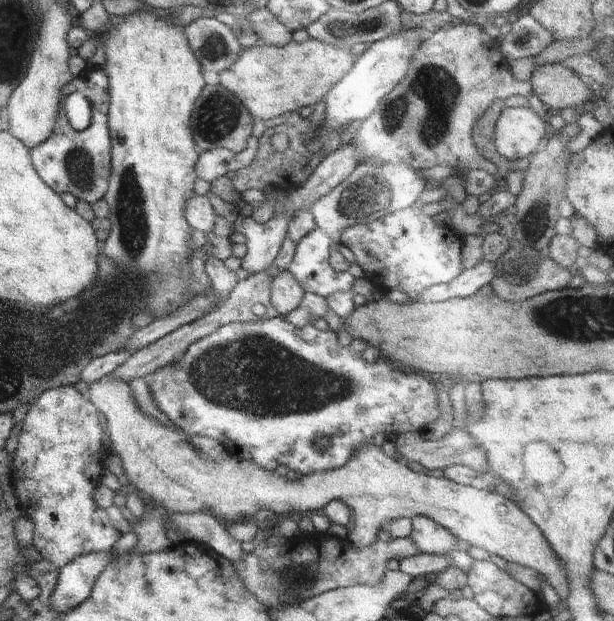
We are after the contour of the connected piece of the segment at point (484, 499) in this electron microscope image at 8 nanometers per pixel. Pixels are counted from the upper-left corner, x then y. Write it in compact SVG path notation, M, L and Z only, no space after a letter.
M111 373L100 379L99 381L94 382L89 388L89 397L91 403L96 407L96 410L99 412L101 418L105 422L105 428L106 428L106 433L112 440L112 443L114 444L114 452L118 453L122 459L122 463L124 464L124 469L125 469L125 474L128 477L128 480L134 487L136 487L136 490L140 494L146 494L148 497L150 497L150 500L153 499L153 503L151 505L147 504L147 511L146 513L142 516L141 521L136 522L136 523L130 523L130 527L132 528L132 531L135 531L138 535L138 543L136 543L136 547L130 551L130 553L146 553L148 552L156 552L160 551L163 547L163 536L165 533L165 530L162 525L162 518L164 516L169 515L169 513L180 513L180 514L192 514L193 512L200 513L210 513L213 516L216 516L217 519L220 519L224 524L225 523L230 523L232 521L238 521L238 520L253 520L254 518L247 518L250 517L250 515L254 515L257 513L259 509L264 509L264 510L270 510L273 512L276 516L289 516L289 517L298 517L302 515L303 513L312 513L316 510L323 509L330 501L333 500L341 500L348 508L351 509L351 514L354 515L354 529L352 529L351 532L348 533L348 540L350 541L350 544L355 547L355 549L363 549L364 547L371 547L372 543L375 543L377 541L376 533L377 531L380 531L386 524L388 524L391 520L396 520L397 518L407 518L408 520L411 520L414 517L417 516L425 516L427 515L429 518L431 518L434 522L440 523L442 526L445 528L448 528L449 531L454 535L459 541L463 541L464 543L470 545L470 546L477 546L480 547L484 550L486 550L488 553L491 554L491 556L498 556L501 557L502 559L506 560L507 562L513 562L514 564L519 564L531 569L534 569L538 574L543 576L554 588L554 591L556 592L556 595L560 598L560 600L564 601L565 598L568 596L568 587L567 587L567 580L564 574L564 571L560 568L559 562L557 561L557 558L555 557L555 554L552 552L551 546L547 543L547 540L543 537L543 534L538 530L538 527L517 507L516 503L512 499L506 498L505 496L502 496L500 493L497 492L488 492L486 490L480 490L477 488L474 488L473 486L464 486L463 484L458 484L455 483L454 481L449 480L447 477L434 477L434 475L431 475L429 472L425 471L422 473L414 473L412 472L404 463L403 461L396 460L396 459L391 459L388 457L382 447L372 443L371 445L368 446L363 446L361 449L357 450L356 454L353 454L353 457L342 467L336 470L331 470L328 472L321 472L321 473L312 473L309 474L308 476L300 476L297 478L295 481L290 481L286 479L284 476L279 476L276 472L270 472L267 470L264 470L263 468L260 468L258 465L255 465L252 461L243 461L243 460L238 460L233 456L230 456L225 459L225 461L222 462L214 462L211 461L209 458L206 459L206 457L200 457L200 453L179 433L174 431L171 428L168 428L164 425L161 425L160 423L156 422L154 418L147 417L138 409L138 406L136 405L136 401L134 400L134 397L132 397L132 391L129 387L129 383L126 384L124 381L121 380L116 380Z

